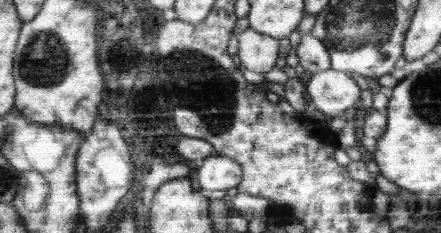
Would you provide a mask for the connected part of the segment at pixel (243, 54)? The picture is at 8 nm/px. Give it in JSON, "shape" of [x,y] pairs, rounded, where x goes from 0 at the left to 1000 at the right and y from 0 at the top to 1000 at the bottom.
{"shape":[[[565,112],[537,150],[537,167],[537,232],[549,288],[601,318],[624,283],[624,262],[637,232],[637,189],[624,155],[601,150]]]}

